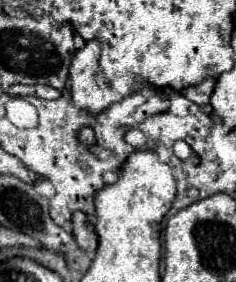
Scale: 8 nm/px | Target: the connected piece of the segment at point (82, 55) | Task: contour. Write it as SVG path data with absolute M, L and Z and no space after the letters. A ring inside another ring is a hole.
M97 39L85 41L81 49L75 51L71 59L71 95L77 107L89 109L93 113L109 109L113 103L121 101L123 95L113 89L99 69L99 51L101 43Z

